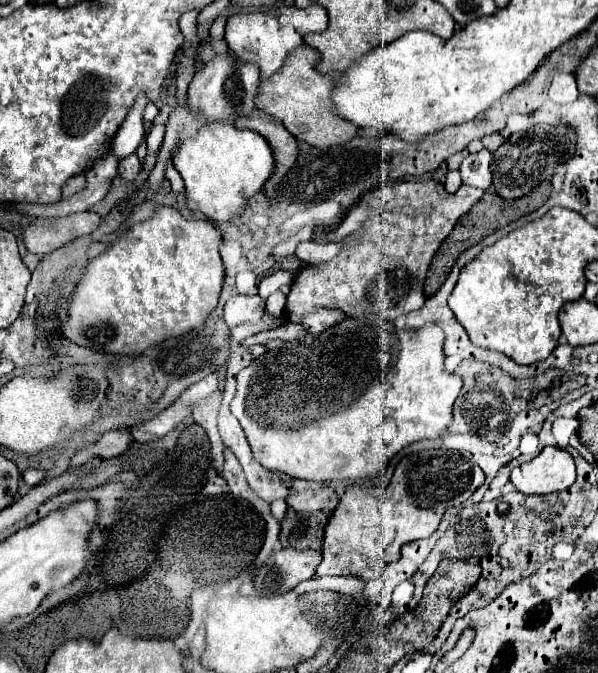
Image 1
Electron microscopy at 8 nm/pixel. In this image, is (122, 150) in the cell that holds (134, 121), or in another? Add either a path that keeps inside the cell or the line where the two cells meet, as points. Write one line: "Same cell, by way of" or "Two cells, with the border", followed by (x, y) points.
Same cell, by way of (134, 136)

